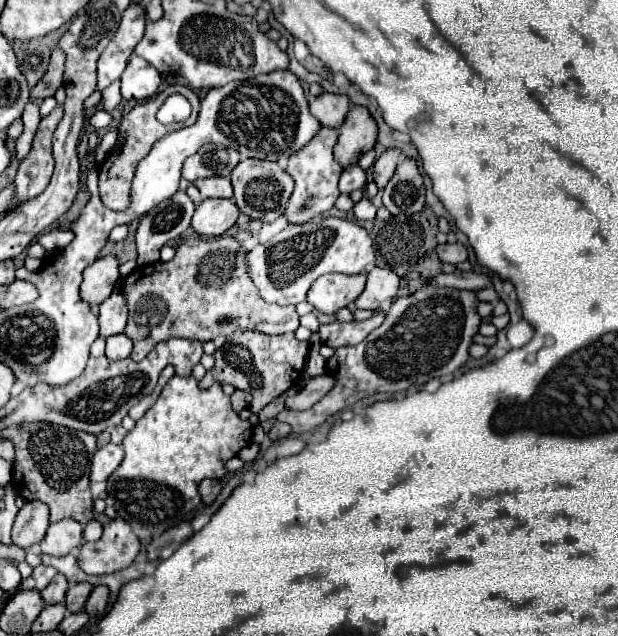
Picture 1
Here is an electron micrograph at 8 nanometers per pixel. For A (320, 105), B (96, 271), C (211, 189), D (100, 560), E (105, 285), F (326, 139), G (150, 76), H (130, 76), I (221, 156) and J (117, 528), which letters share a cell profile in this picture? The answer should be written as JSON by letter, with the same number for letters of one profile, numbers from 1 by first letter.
{"A":1,"B":2,"C":3,"D":4,"E":2,"F":5,"G":6,"H":6,"I":7,"J":4}

